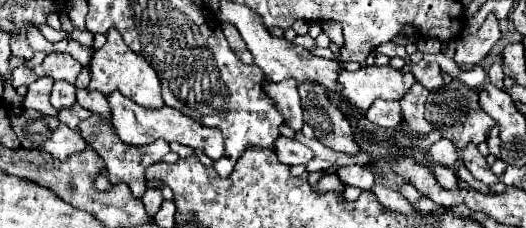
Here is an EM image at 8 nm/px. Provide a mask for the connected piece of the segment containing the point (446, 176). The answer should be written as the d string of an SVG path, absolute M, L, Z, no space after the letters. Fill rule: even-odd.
M433 164L433 174L435 174L435 178L439 180L439 184L445 186L445 188L453 188L453 184L457 184L457 176L455 176L453 170L447 168L447 166Z

